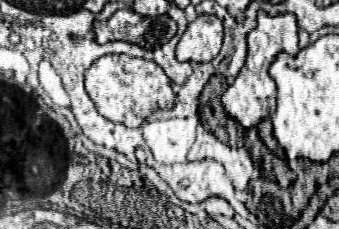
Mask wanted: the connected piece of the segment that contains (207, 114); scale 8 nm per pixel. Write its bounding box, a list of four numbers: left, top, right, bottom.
[200,75,228,143]

